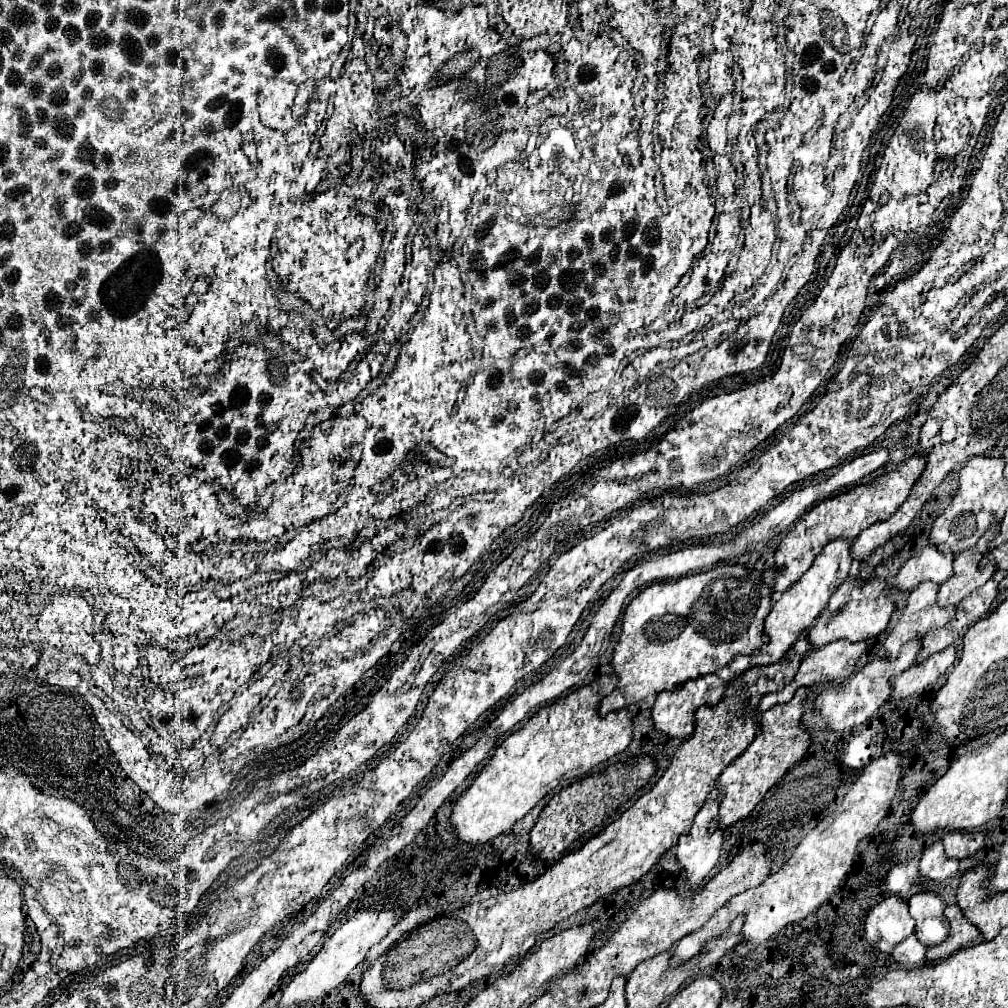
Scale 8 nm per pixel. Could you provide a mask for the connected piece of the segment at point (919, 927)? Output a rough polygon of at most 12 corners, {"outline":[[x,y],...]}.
{"outline":[[935,893],[909,901],[915,935],[925,947],[949,935],[945,901]]}

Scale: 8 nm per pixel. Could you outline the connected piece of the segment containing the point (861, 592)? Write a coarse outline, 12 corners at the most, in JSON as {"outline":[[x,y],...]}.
{"outline":[[887,569],[849,575],[807,631],[811,649],[877,637],[895,603]]}

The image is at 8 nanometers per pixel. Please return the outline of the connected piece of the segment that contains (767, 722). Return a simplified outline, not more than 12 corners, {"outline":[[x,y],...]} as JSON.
{"outline":[[809,689],[761,715],[761,731],[717,781],[713,827],[747,817],[805,755]]}

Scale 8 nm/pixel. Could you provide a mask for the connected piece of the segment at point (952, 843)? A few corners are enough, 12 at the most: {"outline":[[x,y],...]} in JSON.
{"outline":[[953,831],[943,837],[945,853],[961,859],[983,847],[983,833]]}

